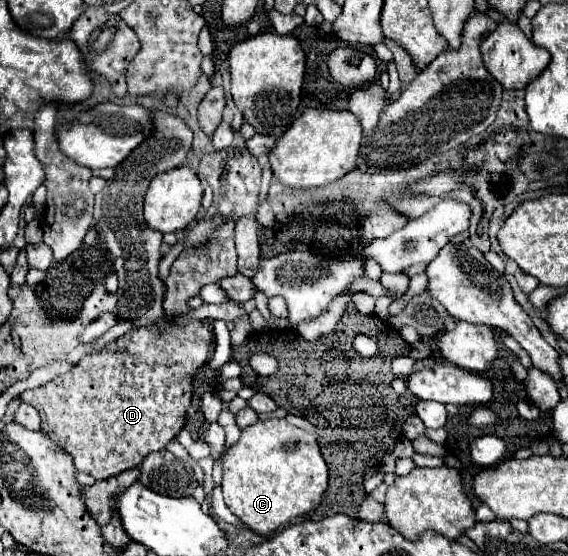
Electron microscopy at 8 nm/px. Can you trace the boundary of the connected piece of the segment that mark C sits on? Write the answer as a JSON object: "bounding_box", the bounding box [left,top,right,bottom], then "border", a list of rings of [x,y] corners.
{"bounding_box":[222,418,328,534],"border":[[[278,418],[248,426],[224,456],[222,470],[226,506],[256,534],[270,534],[292,518],[308,514],[328,488],[328,466],[316,436]]]}

